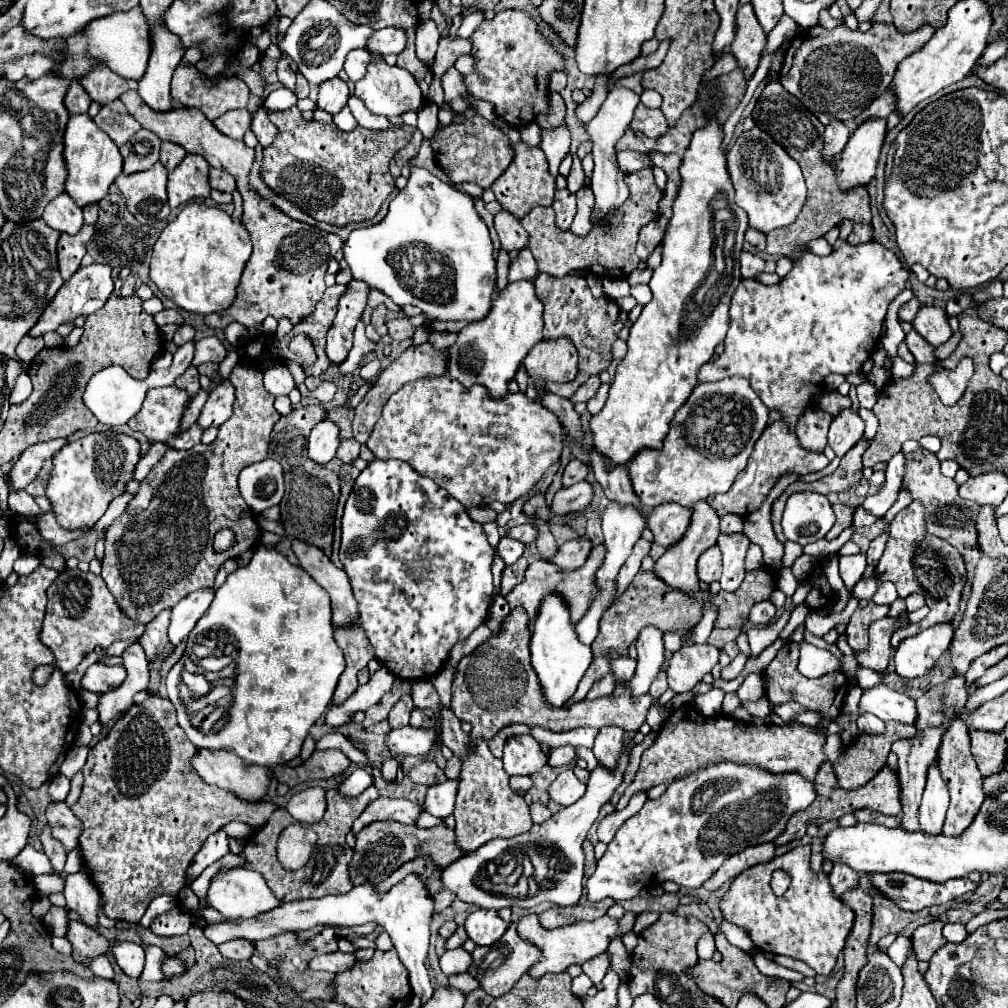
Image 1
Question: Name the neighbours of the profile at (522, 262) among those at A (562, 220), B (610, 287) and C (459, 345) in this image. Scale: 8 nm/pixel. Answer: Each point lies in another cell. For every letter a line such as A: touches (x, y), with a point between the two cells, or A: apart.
A: apart
B: apart
C: touches (523, 279)

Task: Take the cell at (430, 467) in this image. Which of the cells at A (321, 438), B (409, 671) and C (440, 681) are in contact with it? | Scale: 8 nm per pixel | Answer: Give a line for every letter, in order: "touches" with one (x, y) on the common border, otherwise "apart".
A: apart
B: touches (424, 476)
C: apart

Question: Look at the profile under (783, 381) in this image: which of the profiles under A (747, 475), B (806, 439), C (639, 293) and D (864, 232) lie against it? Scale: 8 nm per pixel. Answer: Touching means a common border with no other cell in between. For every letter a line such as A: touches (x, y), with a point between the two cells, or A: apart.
A: touches (787, 426)
B: touches (800, 416)
C: apart
D: touches (858, 244)

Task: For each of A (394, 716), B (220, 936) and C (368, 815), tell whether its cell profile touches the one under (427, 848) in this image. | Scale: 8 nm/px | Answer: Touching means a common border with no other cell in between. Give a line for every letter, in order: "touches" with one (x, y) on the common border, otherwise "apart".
A: apart
B: touches (364, 884)
C: touches (386, 820)

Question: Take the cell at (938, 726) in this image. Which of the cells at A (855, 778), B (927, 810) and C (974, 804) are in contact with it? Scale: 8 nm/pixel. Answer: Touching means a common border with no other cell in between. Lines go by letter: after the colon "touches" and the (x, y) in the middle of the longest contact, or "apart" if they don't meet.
A: touches (904, 738)
B: touches (922, 794)
C: touches (942, 737)

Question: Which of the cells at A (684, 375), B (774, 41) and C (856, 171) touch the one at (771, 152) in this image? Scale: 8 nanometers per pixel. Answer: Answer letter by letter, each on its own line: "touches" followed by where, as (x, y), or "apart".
A: touches (734, 191)
B: apart
C: apart

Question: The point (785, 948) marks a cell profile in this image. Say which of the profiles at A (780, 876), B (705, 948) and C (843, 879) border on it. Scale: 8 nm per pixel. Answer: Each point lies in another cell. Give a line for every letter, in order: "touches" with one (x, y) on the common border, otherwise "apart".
A: touches (771, 877)
B: apart
C: touches (831, 887)

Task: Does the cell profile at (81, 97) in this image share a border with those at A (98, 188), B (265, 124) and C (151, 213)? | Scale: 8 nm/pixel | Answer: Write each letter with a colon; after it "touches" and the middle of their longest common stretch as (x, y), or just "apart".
A: touches (77, 114)
B: apart
C: apart

